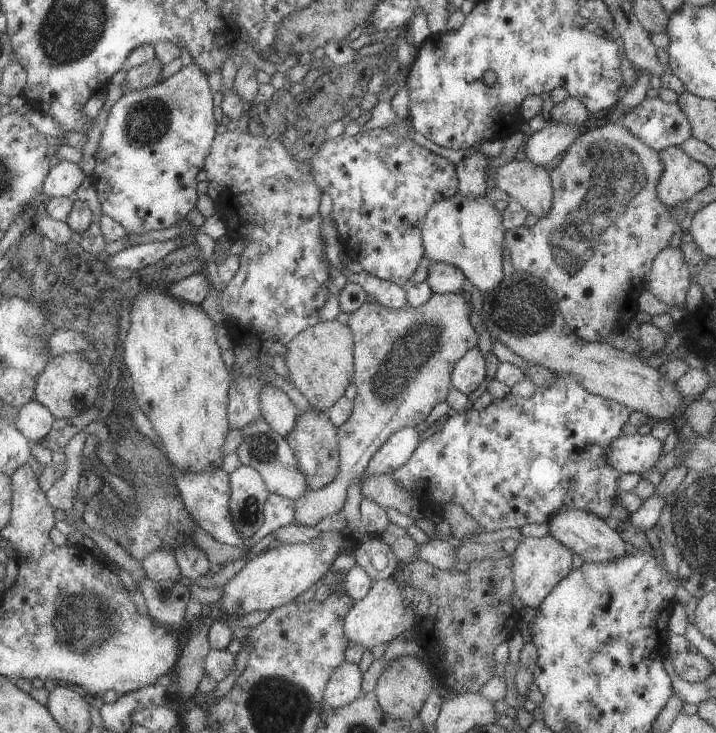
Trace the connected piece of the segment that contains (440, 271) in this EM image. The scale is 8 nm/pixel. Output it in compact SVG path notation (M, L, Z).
M431 262L431 266L427 268L427 278L424 280L432 293L445 294L462 294L463 281L461 270L441 262Z

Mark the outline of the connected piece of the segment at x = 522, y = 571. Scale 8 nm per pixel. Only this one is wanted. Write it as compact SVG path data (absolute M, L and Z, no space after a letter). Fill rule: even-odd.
M550 535L540 538L525 536L519 539L511 557L514 596L523 606L537 609L541 600L571 572L571 556L571 550Z

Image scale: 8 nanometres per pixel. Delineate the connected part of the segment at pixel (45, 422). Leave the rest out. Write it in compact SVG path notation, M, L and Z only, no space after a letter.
M32 399L17 408L14 426L27 441L38 442L51 430L53 420L49 410Z

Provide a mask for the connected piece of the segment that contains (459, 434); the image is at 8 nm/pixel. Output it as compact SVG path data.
M555 374L554 380L549 386L545 386L545 384L543 386L535 385L535 392L531 392L529 398L521 398L521 396L513 396L513 394L509 393L504 398L501 398L501 400L497 398L493 399L482 410L471 408L463 412L463 414L448 417L445 424L442 425L443 428L419 442L417 448L410 455L409 460L405 464L397 466L390 473L390 476L393 478L393 482L397 482L403 490L408 490L413 494L415 500L418 500L420 503L423 501L421 494L423 494L423 489L425 488L431 502L437 502L441 505L445 504L445 502L457 504L466 514L469 514L470 518L474 518L479 526L483 526L483 531L487 533L501 530L502 528L521 529L525 524L547 523L553 515L565 509L583 510L596 514L598 518L610 522L613 508L616 506L616 492L619 490L617 479L622 473L617 472L615 468L609 466L607 454L609 452L609 444L623 434L622 427L628 423L629 414L631 414L631 410L627 407L611 400L605 400L601 396L589 394L577 382L577 378L573 378L571 374Z

